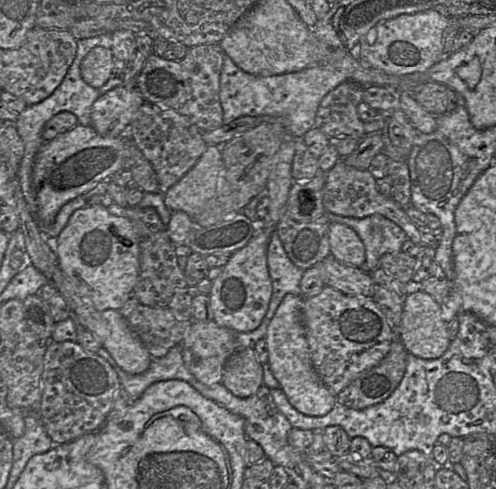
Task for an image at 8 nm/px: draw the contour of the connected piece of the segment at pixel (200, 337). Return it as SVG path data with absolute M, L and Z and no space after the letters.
M214 320L191 323L190 330L182 342L182 355L185 367L196 380L207 386L221 383L224 366L229 357L238 349L245 349L238 348L237 334L238 332L230 328L219 326Z

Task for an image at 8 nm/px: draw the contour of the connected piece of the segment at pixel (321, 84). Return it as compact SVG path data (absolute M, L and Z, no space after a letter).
M224 55L223 66L222 66L221 74L220 74L220 93L219 93L220 103L221 103L222 110L223 110L223 125L227 125L227 124L231 123L232 121L234 121L235 119L242 117L242 116L254 116L254 117L259 116L260 117L260 116L268 115L268 116L277 117L277 123L272 123L272 124L282 125L284 127L284 129L286 130L289 138L302 139L304 134L314 127L317 110L319 108L319 105L320 105L322 99L330 91L334 90L337 86L339 86L340 84L344 83L344 82L347 82L347 81L349 81L349 80L345 73L343 73L339 70L336 70L336 69L327 69L327 68L307 68L307 69L303 69L298 72L291 72L291 73L270 75L270 76L253 75L253 74L247 73L247 72L243 71L242 69L240 69L232 61L232 59L230 57L228 57L227 55Z

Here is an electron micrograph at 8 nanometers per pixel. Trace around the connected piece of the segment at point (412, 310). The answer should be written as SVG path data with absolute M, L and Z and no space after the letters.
M423 290L415 291L406 297L397 337L409 353L422 359L441 357L452 341L447 323L441 318L441 305Z

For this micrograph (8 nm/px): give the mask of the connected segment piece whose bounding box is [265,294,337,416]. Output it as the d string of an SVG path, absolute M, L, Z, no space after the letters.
M287 294L269 323L265 341L268 346L268 363L290 404L306 416L324 416L336 404L336 396L321 381L309 353L303 325L304 297Z

